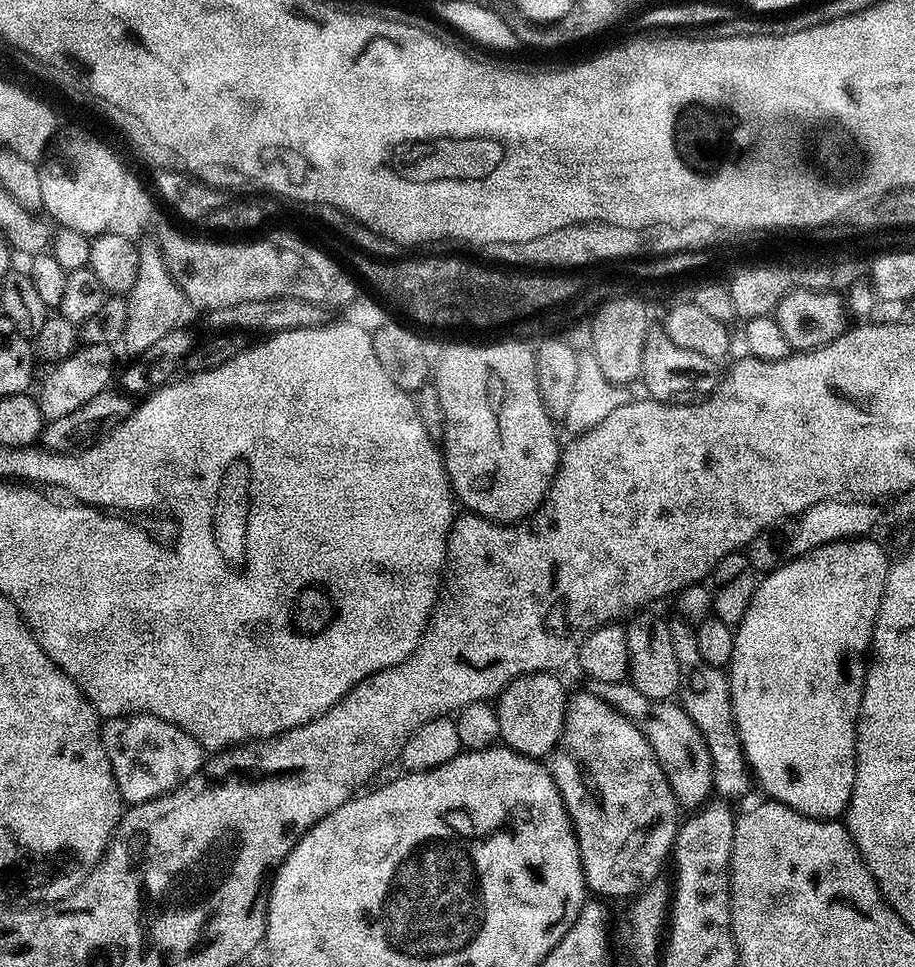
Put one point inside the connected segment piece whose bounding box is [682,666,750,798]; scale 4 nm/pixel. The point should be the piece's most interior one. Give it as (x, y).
(708, 703)

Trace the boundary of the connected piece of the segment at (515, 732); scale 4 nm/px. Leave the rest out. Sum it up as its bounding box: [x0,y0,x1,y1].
[498,674,570,761]

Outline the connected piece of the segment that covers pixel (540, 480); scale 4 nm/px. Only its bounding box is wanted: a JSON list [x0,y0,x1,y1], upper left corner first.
[434,344,562,526]

